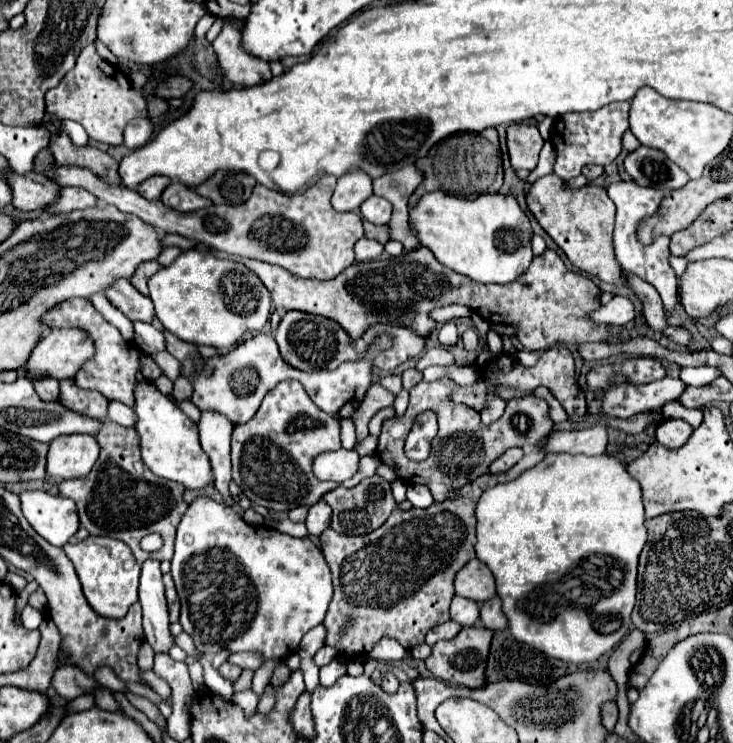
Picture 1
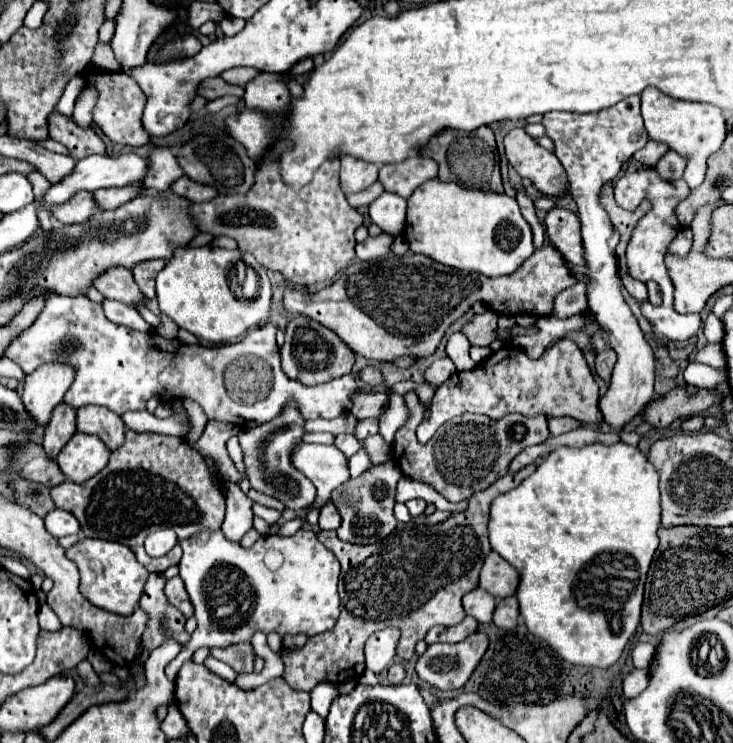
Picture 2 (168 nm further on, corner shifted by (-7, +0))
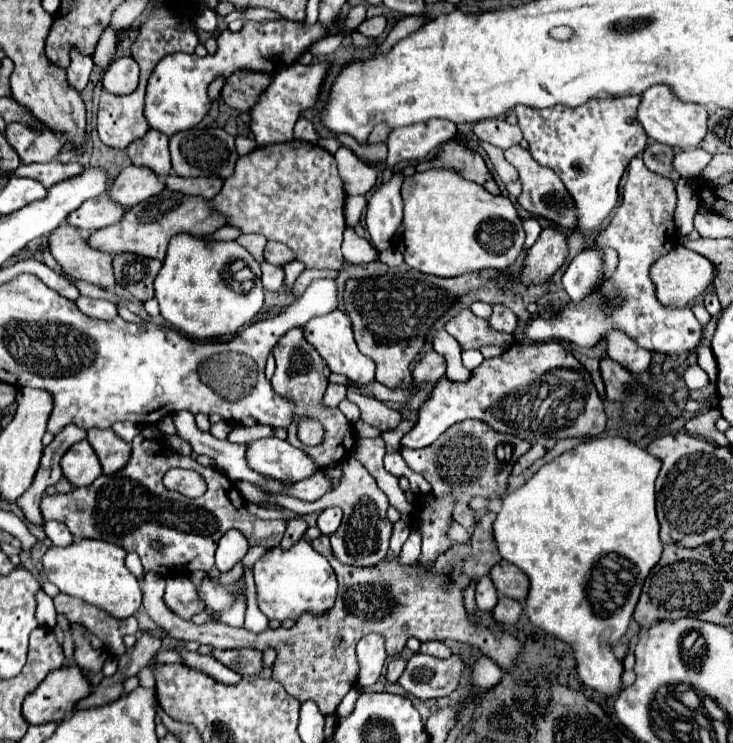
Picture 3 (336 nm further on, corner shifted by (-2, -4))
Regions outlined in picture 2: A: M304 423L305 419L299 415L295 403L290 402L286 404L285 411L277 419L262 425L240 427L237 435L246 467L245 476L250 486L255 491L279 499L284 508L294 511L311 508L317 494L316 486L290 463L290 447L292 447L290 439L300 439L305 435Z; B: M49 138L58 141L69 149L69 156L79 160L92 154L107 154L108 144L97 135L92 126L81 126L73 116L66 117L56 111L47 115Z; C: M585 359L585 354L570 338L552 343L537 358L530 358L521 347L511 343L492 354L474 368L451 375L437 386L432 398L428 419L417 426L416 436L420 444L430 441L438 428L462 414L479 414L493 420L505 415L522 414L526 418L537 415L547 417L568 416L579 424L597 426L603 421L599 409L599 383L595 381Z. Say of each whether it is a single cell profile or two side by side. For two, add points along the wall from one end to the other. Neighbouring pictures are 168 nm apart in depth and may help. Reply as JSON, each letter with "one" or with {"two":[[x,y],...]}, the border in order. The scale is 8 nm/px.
{"A":"one","B":"one","C":"one"}

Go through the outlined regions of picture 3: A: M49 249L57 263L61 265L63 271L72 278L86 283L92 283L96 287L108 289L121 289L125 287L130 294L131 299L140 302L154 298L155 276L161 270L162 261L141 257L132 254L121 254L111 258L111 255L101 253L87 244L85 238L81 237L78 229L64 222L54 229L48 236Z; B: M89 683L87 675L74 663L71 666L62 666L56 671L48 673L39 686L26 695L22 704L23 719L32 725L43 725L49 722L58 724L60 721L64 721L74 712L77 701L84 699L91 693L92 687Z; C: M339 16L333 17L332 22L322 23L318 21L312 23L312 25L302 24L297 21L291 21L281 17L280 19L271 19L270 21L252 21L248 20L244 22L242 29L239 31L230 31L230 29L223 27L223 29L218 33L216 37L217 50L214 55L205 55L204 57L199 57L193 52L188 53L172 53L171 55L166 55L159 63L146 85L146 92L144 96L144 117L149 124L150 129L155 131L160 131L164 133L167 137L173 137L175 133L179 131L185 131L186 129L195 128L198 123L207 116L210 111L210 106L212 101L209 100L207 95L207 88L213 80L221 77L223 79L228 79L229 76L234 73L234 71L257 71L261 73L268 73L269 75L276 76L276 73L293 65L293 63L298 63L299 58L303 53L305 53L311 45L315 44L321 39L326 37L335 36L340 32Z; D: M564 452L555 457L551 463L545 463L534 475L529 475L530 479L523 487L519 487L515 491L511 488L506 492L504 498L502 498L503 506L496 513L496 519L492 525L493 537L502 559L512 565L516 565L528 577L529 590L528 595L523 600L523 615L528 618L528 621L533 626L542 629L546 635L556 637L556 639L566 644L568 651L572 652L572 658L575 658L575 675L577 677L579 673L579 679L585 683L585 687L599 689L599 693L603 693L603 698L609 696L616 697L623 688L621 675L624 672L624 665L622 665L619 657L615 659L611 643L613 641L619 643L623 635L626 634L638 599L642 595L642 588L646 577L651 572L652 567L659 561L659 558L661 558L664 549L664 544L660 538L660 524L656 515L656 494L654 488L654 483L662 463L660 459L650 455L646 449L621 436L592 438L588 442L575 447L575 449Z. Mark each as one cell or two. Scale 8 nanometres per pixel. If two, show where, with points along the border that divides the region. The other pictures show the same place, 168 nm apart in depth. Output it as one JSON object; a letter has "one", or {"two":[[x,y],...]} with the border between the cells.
{"A":{"two":[[113,258],[112,268],[118,286]]},"B":"one","C":"one","D":"one"}

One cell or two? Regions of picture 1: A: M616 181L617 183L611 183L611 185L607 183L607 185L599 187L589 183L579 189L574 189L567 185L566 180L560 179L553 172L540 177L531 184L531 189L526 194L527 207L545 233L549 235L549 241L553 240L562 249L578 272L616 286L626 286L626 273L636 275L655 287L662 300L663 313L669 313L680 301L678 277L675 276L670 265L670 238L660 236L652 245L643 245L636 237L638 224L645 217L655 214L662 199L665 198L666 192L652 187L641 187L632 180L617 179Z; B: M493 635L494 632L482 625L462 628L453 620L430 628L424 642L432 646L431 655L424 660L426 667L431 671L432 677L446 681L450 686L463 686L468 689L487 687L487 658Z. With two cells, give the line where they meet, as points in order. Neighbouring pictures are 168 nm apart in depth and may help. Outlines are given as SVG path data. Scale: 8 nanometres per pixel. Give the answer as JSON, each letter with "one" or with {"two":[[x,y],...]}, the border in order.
{"A":{"two":[[606,185],[608,197],[615,207],[611,233],[614,255],[618,265],[626,272]]},"B":{"two":[[461,627],[452,638],[438,640],[431,645]]}}

